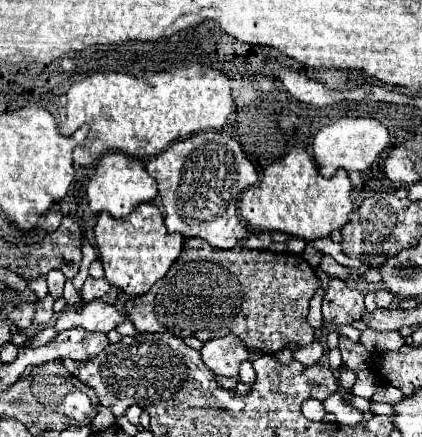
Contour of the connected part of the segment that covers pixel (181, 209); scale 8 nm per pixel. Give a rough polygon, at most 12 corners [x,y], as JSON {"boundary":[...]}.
{"boundary":[[210,129],[150,157],[170,233],[234,249],[258,171]]}

